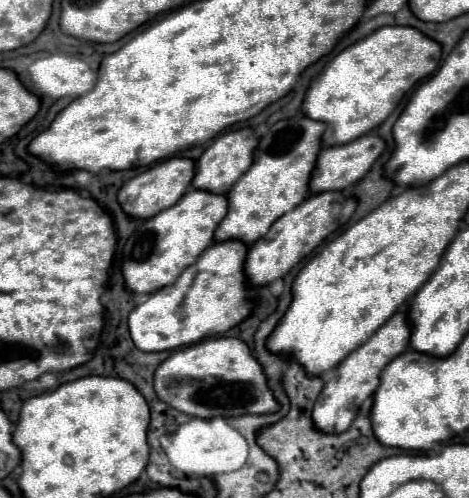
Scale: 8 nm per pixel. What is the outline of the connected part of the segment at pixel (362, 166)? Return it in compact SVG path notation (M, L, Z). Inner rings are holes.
M366 134L362 138L356 138L354 142L348 142L346 146L324 146L318 154L316 168L312 174L310 188L312 192L326 192L326 190L346 190L348 186L356 184L366 176L366 172L372 168L372 164L382 156L386 150L386 140L378 134Z

